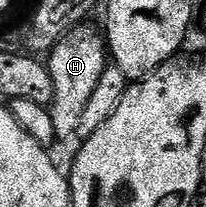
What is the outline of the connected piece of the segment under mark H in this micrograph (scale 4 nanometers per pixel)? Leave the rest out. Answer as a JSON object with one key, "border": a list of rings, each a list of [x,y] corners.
{"border":[[[80,24],[51,49],[46,59],[49,68],[49,76],[53,78],[53,100],[49,107],[53,116],[53,132],[56,139],[74,139],[77,135],[77,127],[81,115],[89,104],[93,91],[97,89],[97,80],[101,80],[101,72],[109,64],[109,51],[106,37],[99,34],[88,24]]]}

